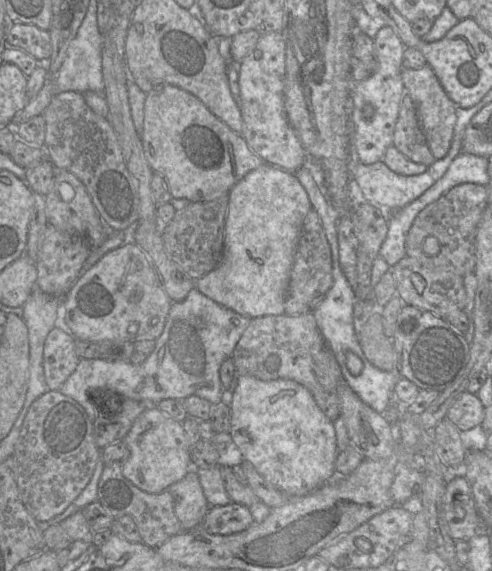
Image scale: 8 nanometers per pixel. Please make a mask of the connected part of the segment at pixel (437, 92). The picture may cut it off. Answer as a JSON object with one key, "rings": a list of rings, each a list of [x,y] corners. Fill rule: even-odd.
{"rings":[[[429,65],[421,68],[403,68],[401,77],[405,92],[415,103],[420,128],[435,159],[444,157],[451,145],[454,126],[457,120],[455,103],[441,85],[435,72]]]}

